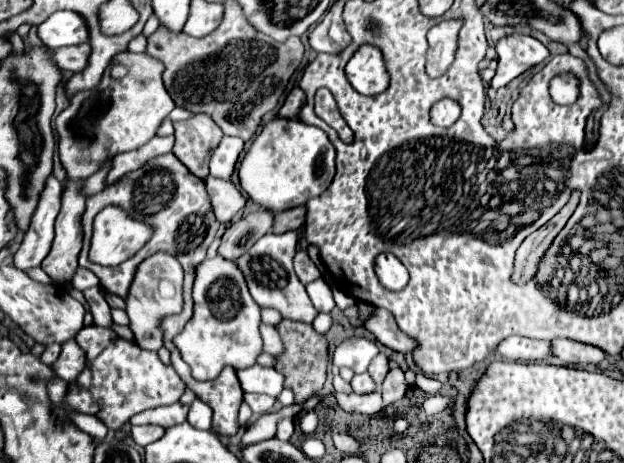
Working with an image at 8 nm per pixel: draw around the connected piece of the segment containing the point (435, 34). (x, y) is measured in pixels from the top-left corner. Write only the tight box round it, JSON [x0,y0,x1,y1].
[427,18,461,76]

